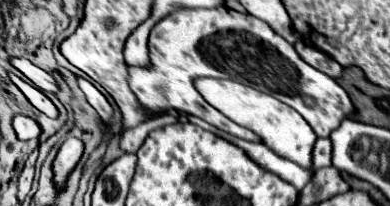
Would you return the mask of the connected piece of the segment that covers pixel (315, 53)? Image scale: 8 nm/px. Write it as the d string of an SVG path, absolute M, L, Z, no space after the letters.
M297 41L297 43L295 43L295 51L301 55L303 61L307 61L307 63L313 65L315 69L327 73L329 77L333 77L333 79L341 77L343 67L341 67L335 59L331 59L327 53L319 51L319 49L315 49L315 47L307 47L303 41Z

